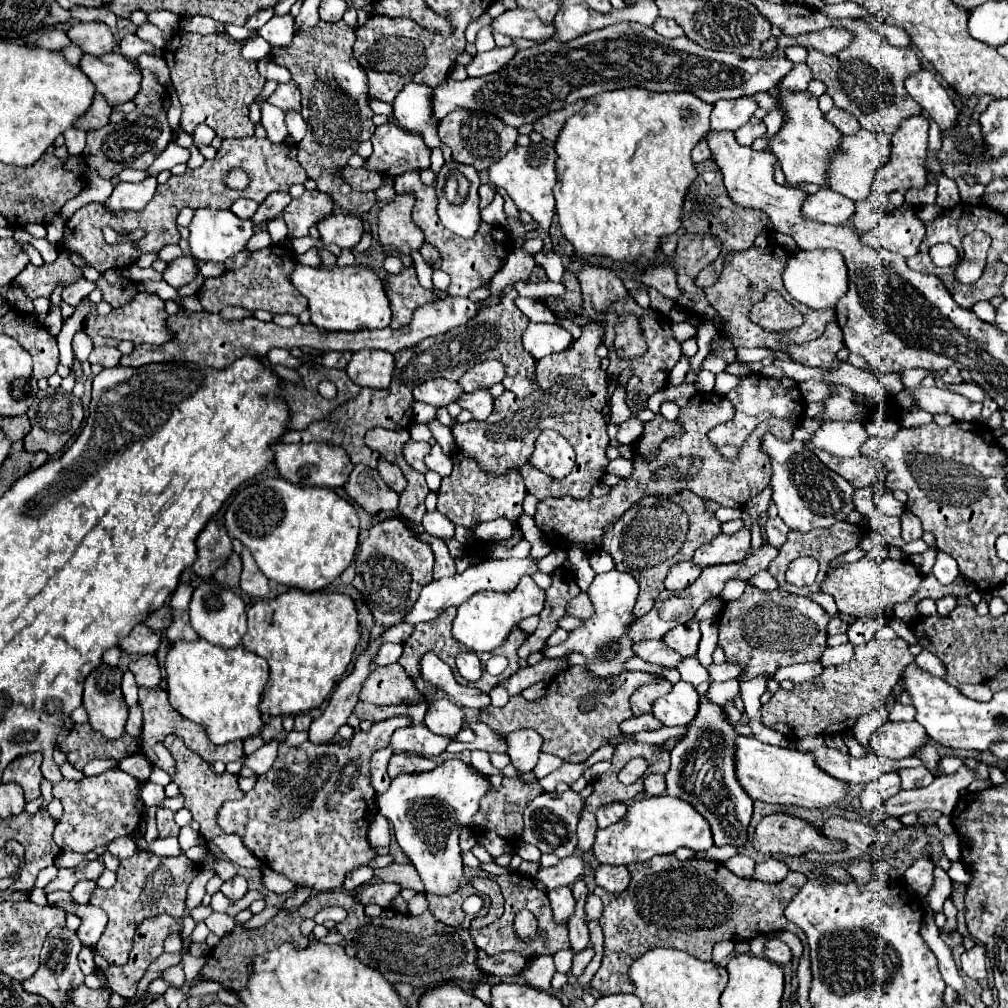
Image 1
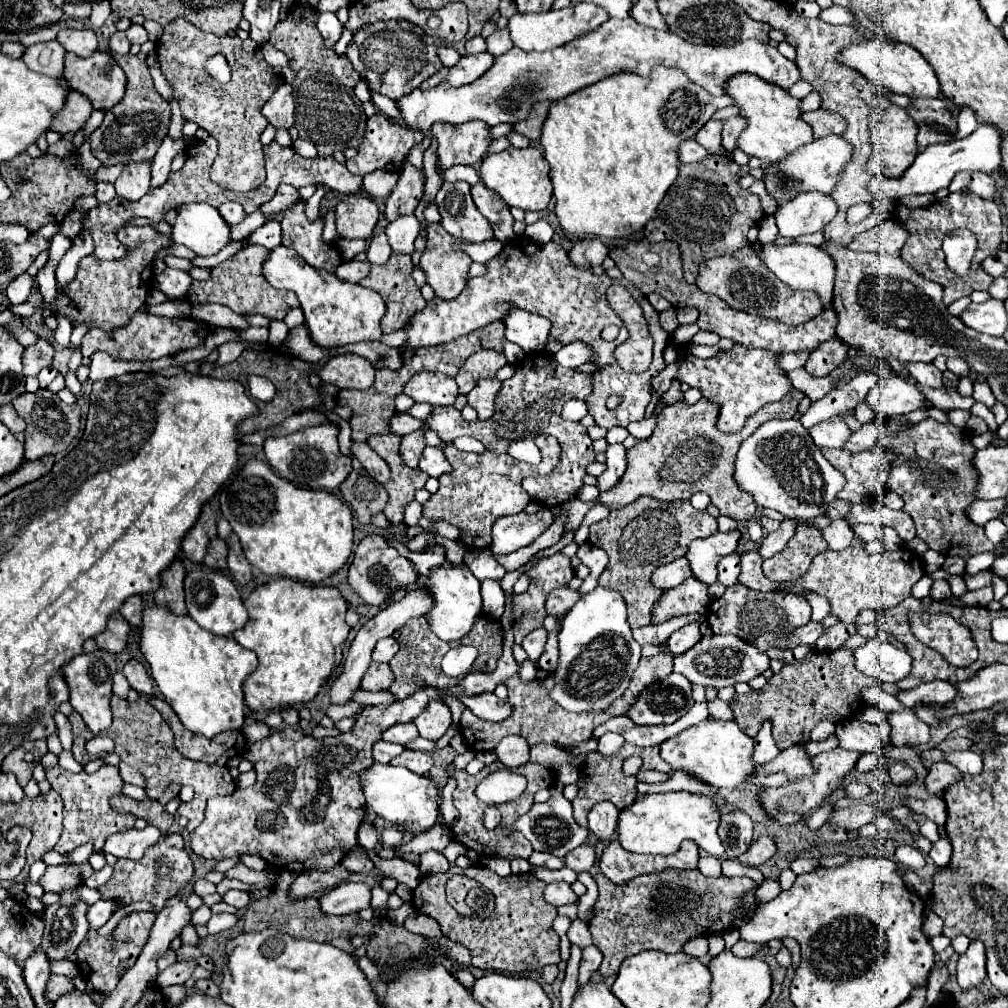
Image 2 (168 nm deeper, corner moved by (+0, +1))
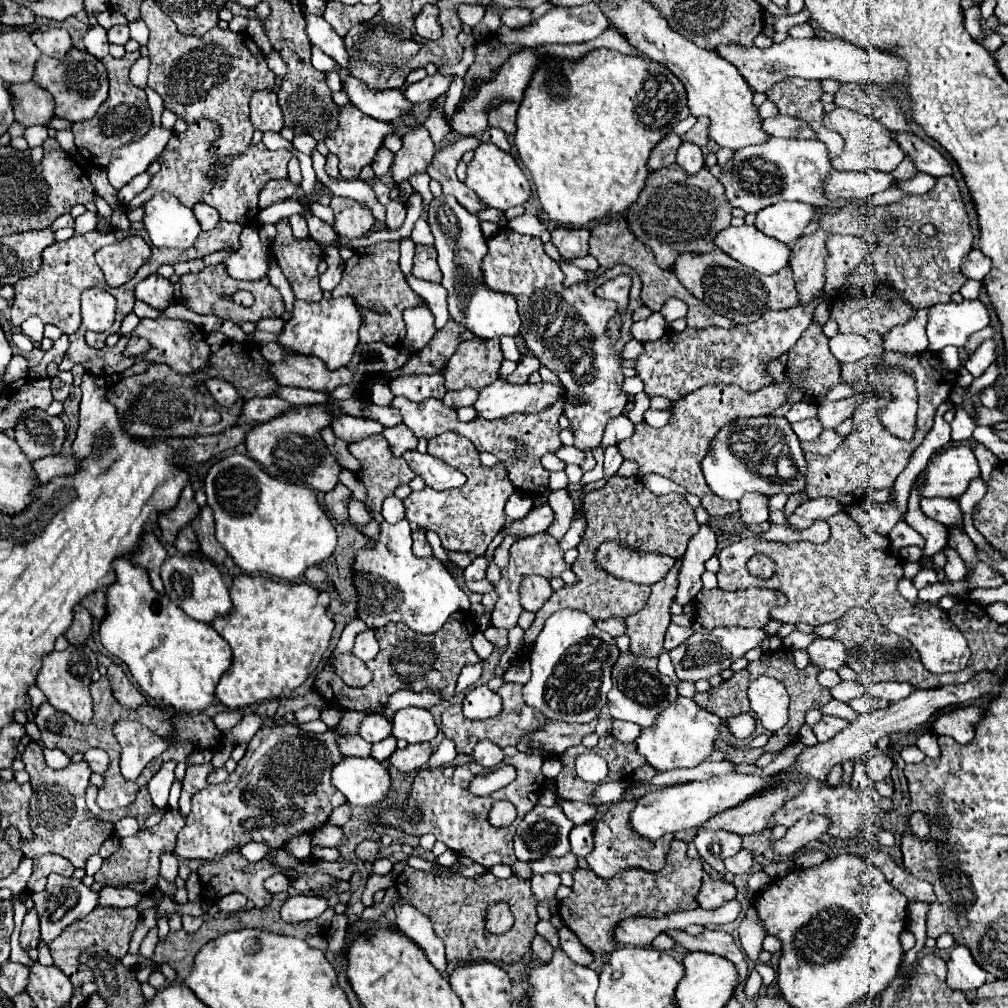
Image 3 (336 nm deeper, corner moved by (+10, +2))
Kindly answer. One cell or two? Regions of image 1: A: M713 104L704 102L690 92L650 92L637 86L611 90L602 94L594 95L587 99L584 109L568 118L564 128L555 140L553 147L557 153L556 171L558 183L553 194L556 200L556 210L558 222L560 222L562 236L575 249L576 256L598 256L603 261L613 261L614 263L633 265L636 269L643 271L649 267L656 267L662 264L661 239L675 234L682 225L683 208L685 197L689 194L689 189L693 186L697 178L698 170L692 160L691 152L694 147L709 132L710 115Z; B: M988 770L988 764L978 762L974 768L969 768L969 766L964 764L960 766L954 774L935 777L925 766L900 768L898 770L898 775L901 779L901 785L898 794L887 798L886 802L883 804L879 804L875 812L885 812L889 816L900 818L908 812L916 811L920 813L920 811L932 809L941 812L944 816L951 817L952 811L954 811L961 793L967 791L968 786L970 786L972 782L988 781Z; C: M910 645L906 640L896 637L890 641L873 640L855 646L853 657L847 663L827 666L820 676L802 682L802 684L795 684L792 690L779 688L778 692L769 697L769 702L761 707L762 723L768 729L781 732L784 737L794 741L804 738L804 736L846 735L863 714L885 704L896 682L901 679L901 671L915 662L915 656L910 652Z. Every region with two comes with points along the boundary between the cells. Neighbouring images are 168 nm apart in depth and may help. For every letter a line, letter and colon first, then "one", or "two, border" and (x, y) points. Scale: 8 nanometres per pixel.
A: one
B: two, border (935, 777), (923, 787), (900, 789)
C: one

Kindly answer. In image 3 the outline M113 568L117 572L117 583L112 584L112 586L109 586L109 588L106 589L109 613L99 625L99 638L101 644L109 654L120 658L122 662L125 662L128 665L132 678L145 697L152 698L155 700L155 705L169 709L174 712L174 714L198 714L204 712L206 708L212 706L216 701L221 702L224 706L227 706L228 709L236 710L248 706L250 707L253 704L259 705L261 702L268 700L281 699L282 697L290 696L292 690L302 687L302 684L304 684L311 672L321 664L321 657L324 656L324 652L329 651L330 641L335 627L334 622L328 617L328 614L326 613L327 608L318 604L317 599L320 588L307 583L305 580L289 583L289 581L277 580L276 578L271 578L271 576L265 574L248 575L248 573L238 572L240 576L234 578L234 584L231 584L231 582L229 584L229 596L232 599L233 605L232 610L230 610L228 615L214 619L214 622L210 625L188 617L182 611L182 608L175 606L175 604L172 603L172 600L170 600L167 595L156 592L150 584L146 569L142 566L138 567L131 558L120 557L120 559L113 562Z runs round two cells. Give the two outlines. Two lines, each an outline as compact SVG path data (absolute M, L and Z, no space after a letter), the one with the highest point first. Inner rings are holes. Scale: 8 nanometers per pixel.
M120 557L120 559L113 562L113 568L117 572L117 583L112 584L112 586L109 586L109 588L106 589L107 601L109 603L109 613L104 621L101 621L101 624L99 625L99 638L101 644L109 654L120 658L122 662L125 662L128 665L130 674L132 674L132 678L137 683L139 689L141 689L141 692L143 692L145 697L150 697L155 700L155 705L169 709L174 712L174 714L198 714L204 712L206 708L212 706L213 703L216 702L215 694L216 688L218 687L218 682L220 682L222 676L229 670L230 666L232 666L233 654L230 645L226 642L226 640L224 640L224 638L222 638L222 636L220 636L220 634L218 634L217 630L214 630L214 627L210 624L193 620L182 611L182 608L175 606L167 595L156 592L150 584L146 569L142 566L138 567L138 565L132 561L131 558Z
M238 572L234 584L229 584L232 610L228 615L214 619L211 626L230 645L233 654L232 666L218 682L216 701L228 709L236 710L261 704L272 699L290 696L292 690L302 687L311 672L321 664L324 652L329 651L334 622L328 617L326 607L318 604L320 588L305 580L295 583L271 578L265 574L248 575Z

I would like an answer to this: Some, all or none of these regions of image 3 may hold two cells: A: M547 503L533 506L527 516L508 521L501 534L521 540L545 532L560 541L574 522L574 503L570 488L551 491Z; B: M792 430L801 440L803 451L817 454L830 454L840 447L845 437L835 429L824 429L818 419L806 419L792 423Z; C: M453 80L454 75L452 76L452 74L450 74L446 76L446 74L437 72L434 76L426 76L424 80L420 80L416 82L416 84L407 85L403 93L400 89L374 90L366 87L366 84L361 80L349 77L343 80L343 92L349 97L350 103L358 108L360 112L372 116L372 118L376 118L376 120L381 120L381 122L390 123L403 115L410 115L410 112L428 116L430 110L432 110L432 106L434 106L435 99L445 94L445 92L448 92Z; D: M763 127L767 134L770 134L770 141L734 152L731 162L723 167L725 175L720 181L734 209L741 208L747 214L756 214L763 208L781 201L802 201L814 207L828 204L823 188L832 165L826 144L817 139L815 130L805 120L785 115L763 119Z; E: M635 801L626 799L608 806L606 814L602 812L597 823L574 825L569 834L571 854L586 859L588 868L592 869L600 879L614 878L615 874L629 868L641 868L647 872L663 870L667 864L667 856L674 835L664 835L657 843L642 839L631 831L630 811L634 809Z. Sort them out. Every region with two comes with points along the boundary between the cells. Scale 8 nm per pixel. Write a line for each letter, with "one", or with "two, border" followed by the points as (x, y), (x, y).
A: two, border (546, 503), (553, 512), (553, 519), (545, 531)
B: two, border (825, 429), (815, 439), (801, 442)
C: two, border (403, 93), (405, 97), (414, 103), (427, 99), (434, 100)
D: two, border (771, 137), (794, 138), (816, 137)
E: two, border (594, 824), (592, 832), (593, 847), (585, 857)

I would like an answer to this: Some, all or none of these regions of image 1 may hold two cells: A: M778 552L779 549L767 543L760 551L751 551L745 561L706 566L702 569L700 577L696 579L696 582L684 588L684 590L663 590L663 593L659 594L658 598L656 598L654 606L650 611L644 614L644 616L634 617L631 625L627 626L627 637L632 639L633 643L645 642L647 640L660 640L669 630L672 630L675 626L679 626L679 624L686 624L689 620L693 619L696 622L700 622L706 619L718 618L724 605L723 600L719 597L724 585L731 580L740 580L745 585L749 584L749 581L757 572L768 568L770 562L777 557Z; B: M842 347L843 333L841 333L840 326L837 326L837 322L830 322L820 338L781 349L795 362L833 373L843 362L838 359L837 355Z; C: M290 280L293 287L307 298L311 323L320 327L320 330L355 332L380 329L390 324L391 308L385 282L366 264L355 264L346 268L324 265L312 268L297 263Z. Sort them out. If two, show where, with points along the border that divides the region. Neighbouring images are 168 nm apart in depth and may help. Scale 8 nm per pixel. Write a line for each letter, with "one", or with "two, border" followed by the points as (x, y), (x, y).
A: two, border (718, 597), (712, 596), (709, 598), (694, 613), (693, 618)
B: one
C: one

